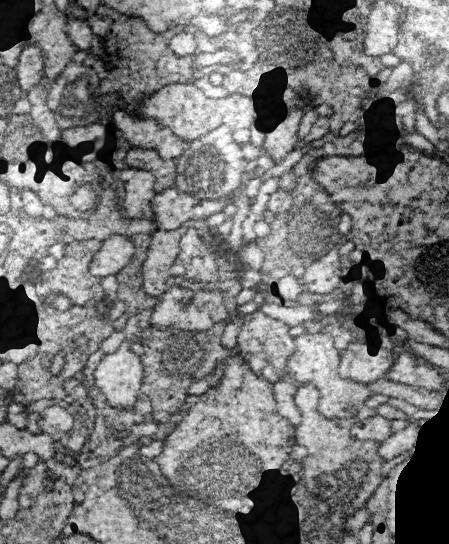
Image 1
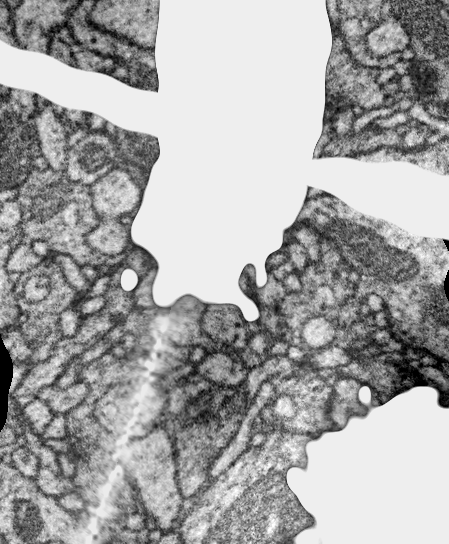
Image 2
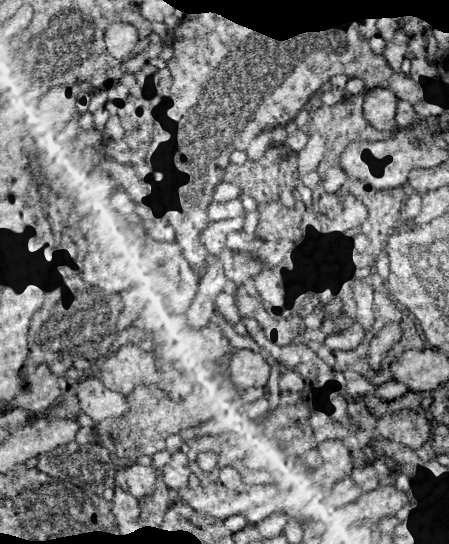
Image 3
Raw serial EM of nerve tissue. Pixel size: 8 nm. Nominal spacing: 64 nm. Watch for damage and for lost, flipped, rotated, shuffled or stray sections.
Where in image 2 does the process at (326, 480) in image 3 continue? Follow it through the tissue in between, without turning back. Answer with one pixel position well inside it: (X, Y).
(60, 401)

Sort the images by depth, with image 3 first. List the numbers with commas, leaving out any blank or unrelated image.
3, 2, 1

